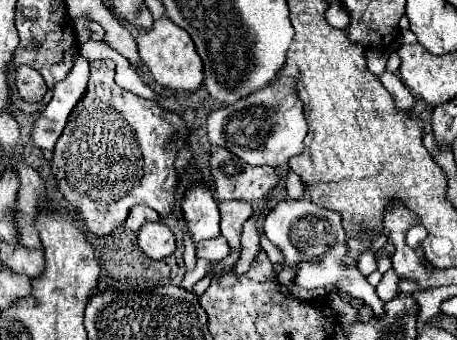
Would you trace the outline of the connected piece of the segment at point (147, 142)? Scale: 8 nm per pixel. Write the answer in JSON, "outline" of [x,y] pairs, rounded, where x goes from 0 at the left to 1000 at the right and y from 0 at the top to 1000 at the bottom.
{"outline":[[[197,179],[193,262],[153,332],[153,356],[123,415],[109,503],[149,615],[206,691],[258,674],[293,603],[324,603],[350,638],[381,621],[398,521],[381,491],[389,444],[407,426],[407,362],[337,297],[319,297],[249,244],[245,179]]]}

